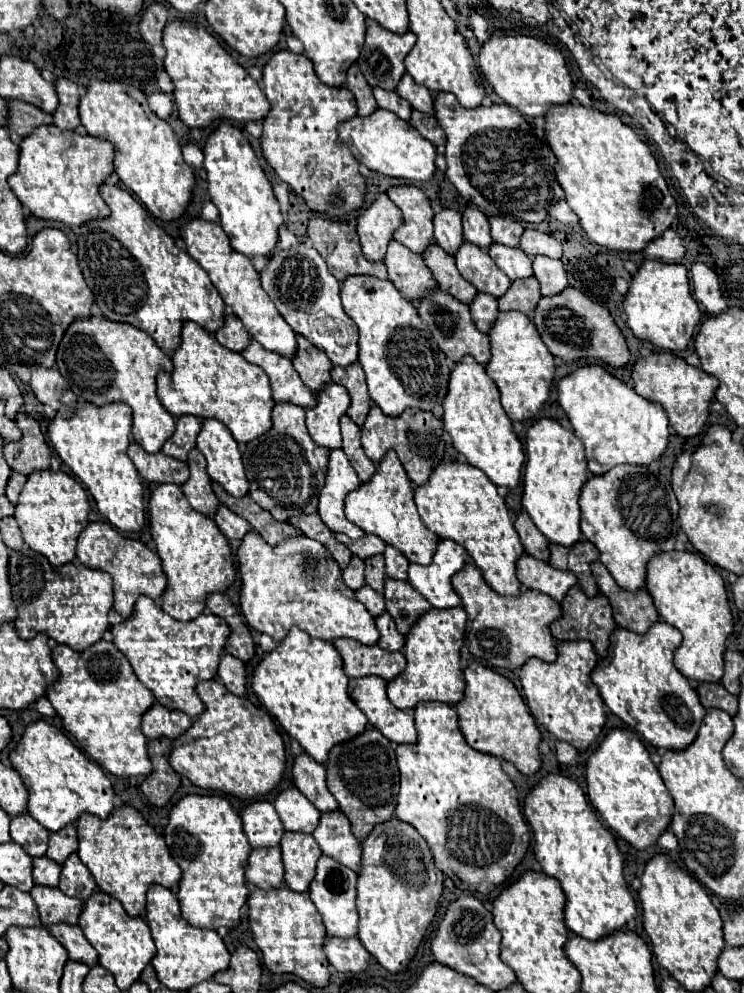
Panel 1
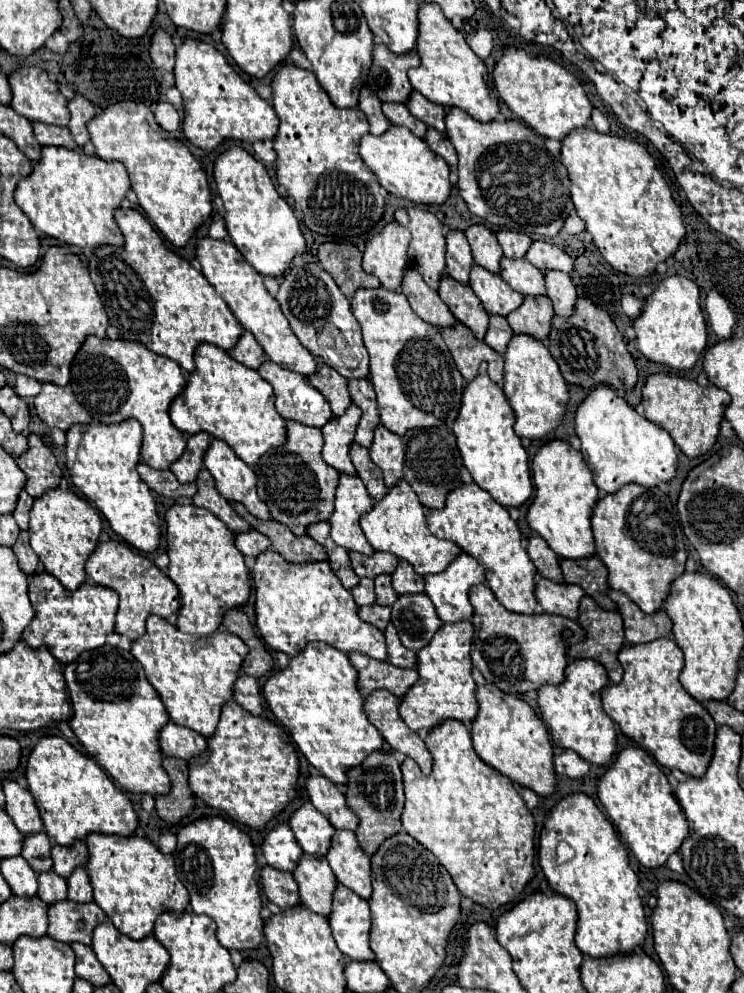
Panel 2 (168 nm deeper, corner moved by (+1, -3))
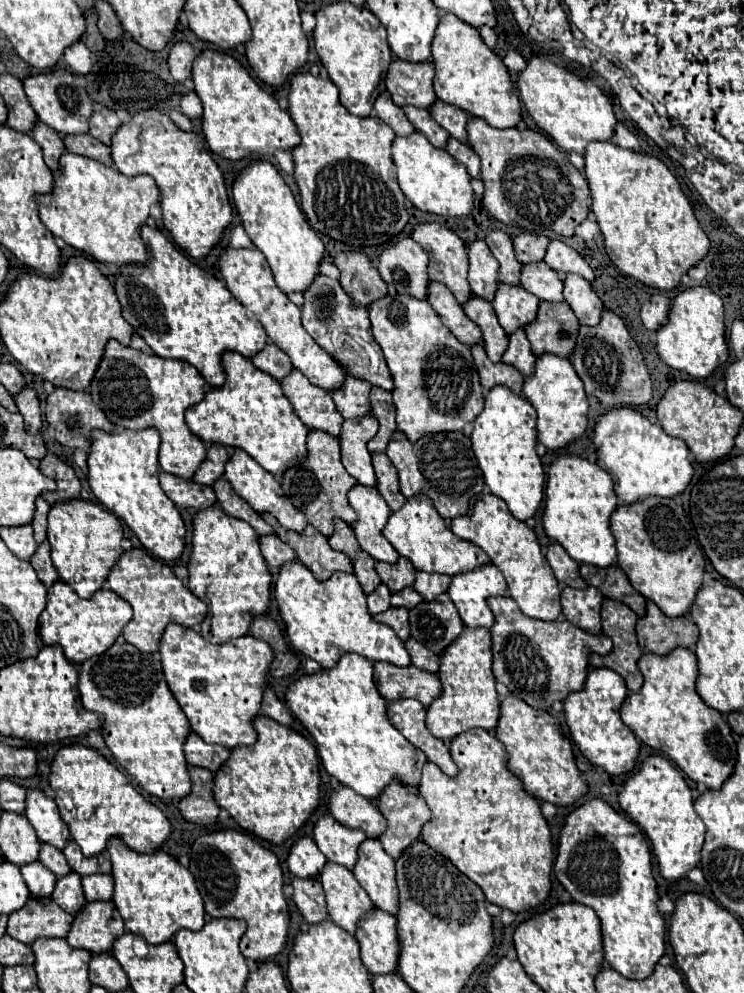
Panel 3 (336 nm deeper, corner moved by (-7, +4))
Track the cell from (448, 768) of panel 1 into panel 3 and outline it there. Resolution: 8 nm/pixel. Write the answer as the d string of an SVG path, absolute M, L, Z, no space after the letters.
M469 730L467 734L453 738L449 748L453 762L459 766L457 778L445 776L433 762L427 762L423 768L419 794L425 798L427 806L431 806L433 820L423 826L421 838L441 856L449 858L467 878L479 884L491 904L507 908L515 914L539 908L551 892L551 870L555 858L551 830L541 814L539 800L527 794L523 790L523 782L507 768L505 746L491 732Z

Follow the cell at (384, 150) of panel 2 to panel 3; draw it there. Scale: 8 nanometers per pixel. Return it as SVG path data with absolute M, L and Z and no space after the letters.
M421 132L395 138L393 162L397 166L397 180L403 194L411 204L429 214L441 214L449 218L467 218L475 208L475 194L471 188L471 176L465 166L451 158L445 150L435 148Z

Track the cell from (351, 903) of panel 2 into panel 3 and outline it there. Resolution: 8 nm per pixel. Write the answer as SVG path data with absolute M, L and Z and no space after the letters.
M375 910L371 918L359 922L359 934L355 938L361 944L361 960L371 974L395 974L399 964L399 934L397 920L381 910Z

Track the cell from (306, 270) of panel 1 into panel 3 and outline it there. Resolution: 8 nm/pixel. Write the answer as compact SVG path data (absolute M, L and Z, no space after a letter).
M325 274L315 278L315 286L311 286L311 290L307 290L305 294L303 326L313 336L313 340L345 368L349 376L367 380L373 386L379 386L389 392L393 390L393 378L385 364L381 346L371 334L369 312L361 306L355 306L337 280L331 280Z

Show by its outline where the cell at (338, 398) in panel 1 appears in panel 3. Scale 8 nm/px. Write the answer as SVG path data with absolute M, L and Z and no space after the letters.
M353 418L343 422L341 434L341 458L345 470L361 484L361 486L377 486L375 470L371 466L371 454L367 450L367 442L377 434L377 418Z

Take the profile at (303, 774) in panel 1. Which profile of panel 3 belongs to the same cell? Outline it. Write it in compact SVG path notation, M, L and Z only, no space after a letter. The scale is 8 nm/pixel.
M341 786L331 794L329 812L347 828L359 828L367 838L379 838L387 830L387 820L371 800L363 800L351 788Z

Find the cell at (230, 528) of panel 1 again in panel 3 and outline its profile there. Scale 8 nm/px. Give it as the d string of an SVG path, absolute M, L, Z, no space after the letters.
M261 536L259 542L261 542L261 554L273 570L279 570L283 564L293 562L297 558L295 550L285 542L281 542L277 536Z

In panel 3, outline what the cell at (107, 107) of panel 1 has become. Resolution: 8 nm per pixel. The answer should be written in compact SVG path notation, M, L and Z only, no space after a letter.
M149 110L149 124L123 124L111 144L115 168L121 174L149 174L161 190L163 224L175 244L191 258L203 260L221 242L223 232L233 222L233 210L227 196L227 186L221 170L205 148L205 142L195 132L183 132L163 112Z

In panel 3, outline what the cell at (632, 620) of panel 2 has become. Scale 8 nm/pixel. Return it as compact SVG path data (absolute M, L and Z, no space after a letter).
M647 602L647 616L637 622L637 638L645 652L667 656L675 648L695 648L699 630L687 618L667 618L653 602Z

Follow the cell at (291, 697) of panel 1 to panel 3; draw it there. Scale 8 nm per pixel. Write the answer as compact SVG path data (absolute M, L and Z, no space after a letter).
M345 654L335 668L305 674L287 688L287 706L315 740L325 770L367 800L377 800L393 780L417 788L427 758L387 718L387 700L373 682L373 662Z

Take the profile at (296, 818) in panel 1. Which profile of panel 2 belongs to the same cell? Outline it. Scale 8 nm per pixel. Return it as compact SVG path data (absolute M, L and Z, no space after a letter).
M303 803L297 811L293 811L289 827L301 849L305 853L317 853L317 855L327 853L331 833L335 831L311 803Z

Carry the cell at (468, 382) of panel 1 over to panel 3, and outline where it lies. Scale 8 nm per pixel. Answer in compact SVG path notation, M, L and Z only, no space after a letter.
M495 386L485 398L483 412L473 422L471 442L489 490L507 502L509 512L517 520L525 522L527 518L533 518L541 508L545 488L545 472L535 452L537 446L535 408L523 396L511 394L511 390L503 386Z

